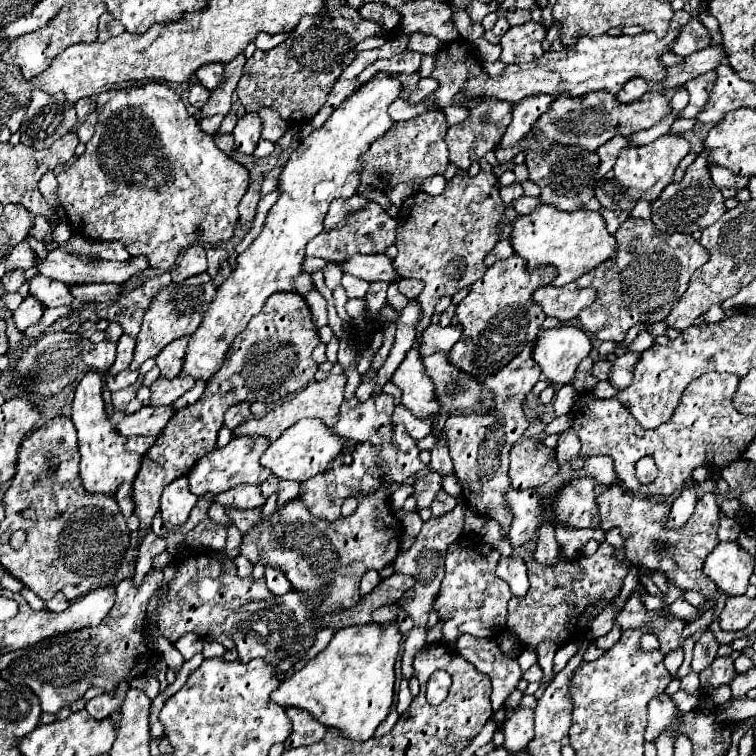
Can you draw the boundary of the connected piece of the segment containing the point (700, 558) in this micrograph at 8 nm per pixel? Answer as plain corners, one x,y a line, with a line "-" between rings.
615,487
609,489
609,493
605,493
605,497
609,495
609,503
623,503
625,507
621,507
621,523
611,527
619,527
621,537
625,541
625,555
627,559
637,565
637,567
645,567
651,571
661,571
663,575
667,575
667,579
687,591
699,591
705,597
713,597
717,593
717,585
703,575
703,563
707,559
707,555
717,547
717,529
719,529
719,503
717,503
717,495
709,495
705,493
695,507
695,513
691,515
691,519
679,527
679,529
667,529
665,521
669,517
671,505
665,501
651,501
645,497
637,497
627,489

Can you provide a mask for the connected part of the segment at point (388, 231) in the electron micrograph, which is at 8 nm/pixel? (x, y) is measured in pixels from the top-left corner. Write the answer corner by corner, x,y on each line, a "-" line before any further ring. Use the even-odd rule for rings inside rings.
353,195
351,199
337,199
331,201
323,233
317,235
313,241
309,241
307,255
341,263
353,257
355,253
365,255
385,253
385,249
395,243
395,231
397,231
397,219
389,217
379,203
363,199
359,195

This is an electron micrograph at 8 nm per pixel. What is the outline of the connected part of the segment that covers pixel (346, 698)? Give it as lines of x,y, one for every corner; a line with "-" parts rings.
397,623
381,629
379,625
339,629
331,643
313,657
303,669
287,677
271,695
271,701
281,707
297,707
311,713
325,727
339,729
351,741
367,741
385,721
393,703
395,657
399,651
401,633

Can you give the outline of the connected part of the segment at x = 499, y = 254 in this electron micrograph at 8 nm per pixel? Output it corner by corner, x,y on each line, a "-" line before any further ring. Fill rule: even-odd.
499,241
499,243
493,247
493,251
485,257
485,267
491,267
495,261
507,259
507,257
511,257
511,255
513,255
513,247
509,245
509,241

